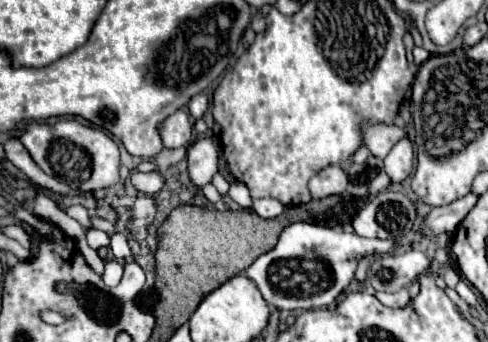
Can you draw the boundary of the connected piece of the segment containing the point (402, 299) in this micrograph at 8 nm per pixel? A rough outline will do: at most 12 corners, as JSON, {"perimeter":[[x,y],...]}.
{"perimeter":[[408,288],[398,292],[376,292],[376,298],[390,308],[410,302]]}

